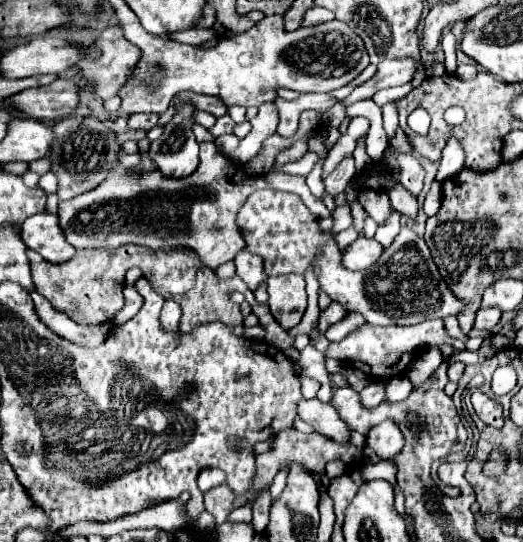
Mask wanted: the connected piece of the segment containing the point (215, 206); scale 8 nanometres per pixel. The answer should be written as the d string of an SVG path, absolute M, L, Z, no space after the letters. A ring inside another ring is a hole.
M201 144L197 172L185 176L185 180L173 180L155 172L137 176L135 172L117 168L113 170L113 176L97 188L67 202L59 202L57 216L69 244L79 250L119 248L121 244L143 244L153 250L163 246L187 246L197 250L201 262L209 268L233 260L233 256L245 248L241 228L237 228L237 212L257 190L269 188L297 194L317 218L329 216L321 198L315 198L309 192L303 176L285 172L267 172L265 176L255 178L245 176L241 166L225 158L215 144Z

